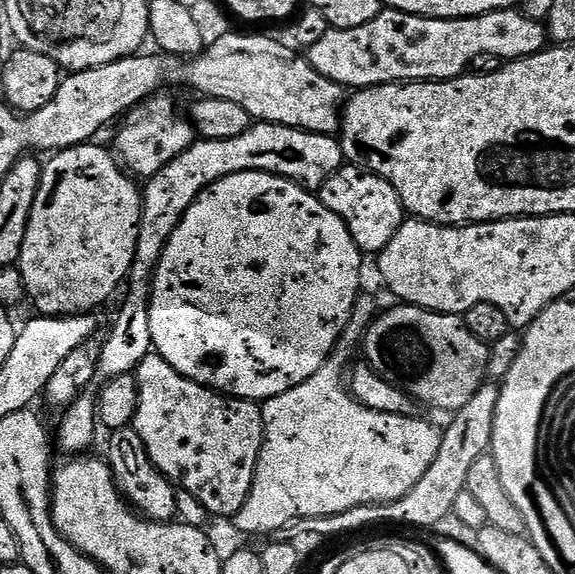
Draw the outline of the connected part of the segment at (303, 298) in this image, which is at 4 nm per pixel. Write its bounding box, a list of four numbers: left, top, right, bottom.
[150,172,362,404]

